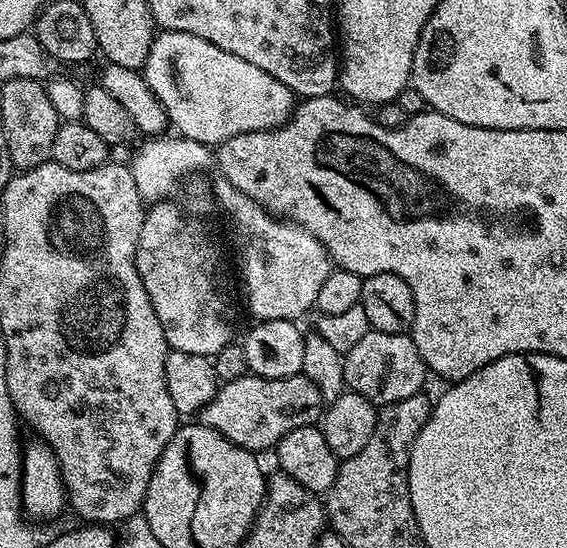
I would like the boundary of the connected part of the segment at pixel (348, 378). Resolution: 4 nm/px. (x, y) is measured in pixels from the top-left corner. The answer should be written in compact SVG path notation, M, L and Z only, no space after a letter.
M368 329L365 337L357 341L351 349L343 355L343 385L348 391L356 391L361 397L376 405L386 405L405 401L405 397L413 397L424 390L423 382L429 379L429 372L421 353L417 353L417 345L411 339L410 334L394 335L384 331Z

